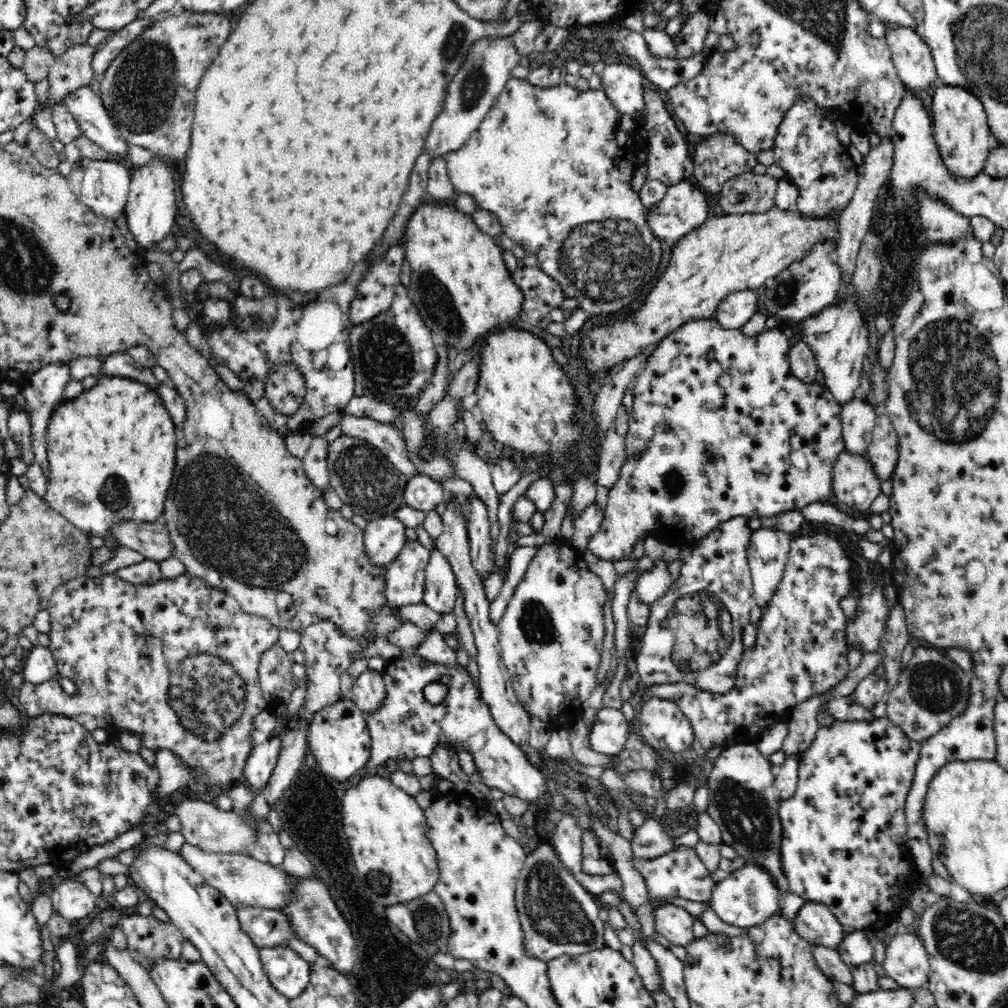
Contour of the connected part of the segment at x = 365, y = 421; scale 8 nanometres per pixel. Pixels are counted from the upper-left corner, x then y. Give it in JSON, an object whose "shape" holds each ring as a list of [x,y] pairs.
{"shape":[[[341,413],[339,424],[343,434],[363,438],[378,447],[390,462],[408,477],[418,475],[416,465],[412,463],[410,449],[406,445],[404,433],[391,424],[380,424],[369,418],[356,418]]]}

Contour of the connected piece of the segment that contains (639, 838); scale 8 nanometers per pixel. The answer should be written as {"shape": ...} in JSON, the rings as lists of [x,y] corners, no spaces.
{"shape":[[[658,818],[646,819],[642,826],[635,830],[631,840],[631,850],[635,858],[654,860],[674,848],[672,836],[668,836]]]}

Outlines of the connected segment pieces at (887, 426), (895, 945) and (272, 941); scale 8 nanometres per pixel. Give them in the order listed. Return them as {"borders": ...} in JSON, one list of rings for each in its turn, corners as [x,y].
{"borders":[[[[880,412],[877,415],[872,442],[866,456],[880,483],[892,478],[898,458],[899,444],[896,431],[889,416]]],[[[901,930],[885,948],[883,969],[901,988],[922,988],[928,983],[929,958],[913,930]]],[[[236,905],[235,911],[242,930],[259,948],[285,946],[285,942],[297,937],[288,919],[276,909]]]]}

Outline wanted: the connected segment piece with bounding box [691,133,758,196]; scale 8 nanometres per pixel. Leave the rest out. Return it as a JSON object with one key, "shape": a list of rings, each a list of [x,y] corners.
{"shape":[[[728,134],[715,135],[710,138],[705,138],[700,143],[691,158],[695,164],[693,177],[696,184],[708,191],[710,195],[717,196],[722,190],[722,186],[726,184],[730,178],[740,176],[746,172],[753,172],[754,167],[758,164],[757,155],[745,150],[742,146],[736,145],[734,136]]]}

